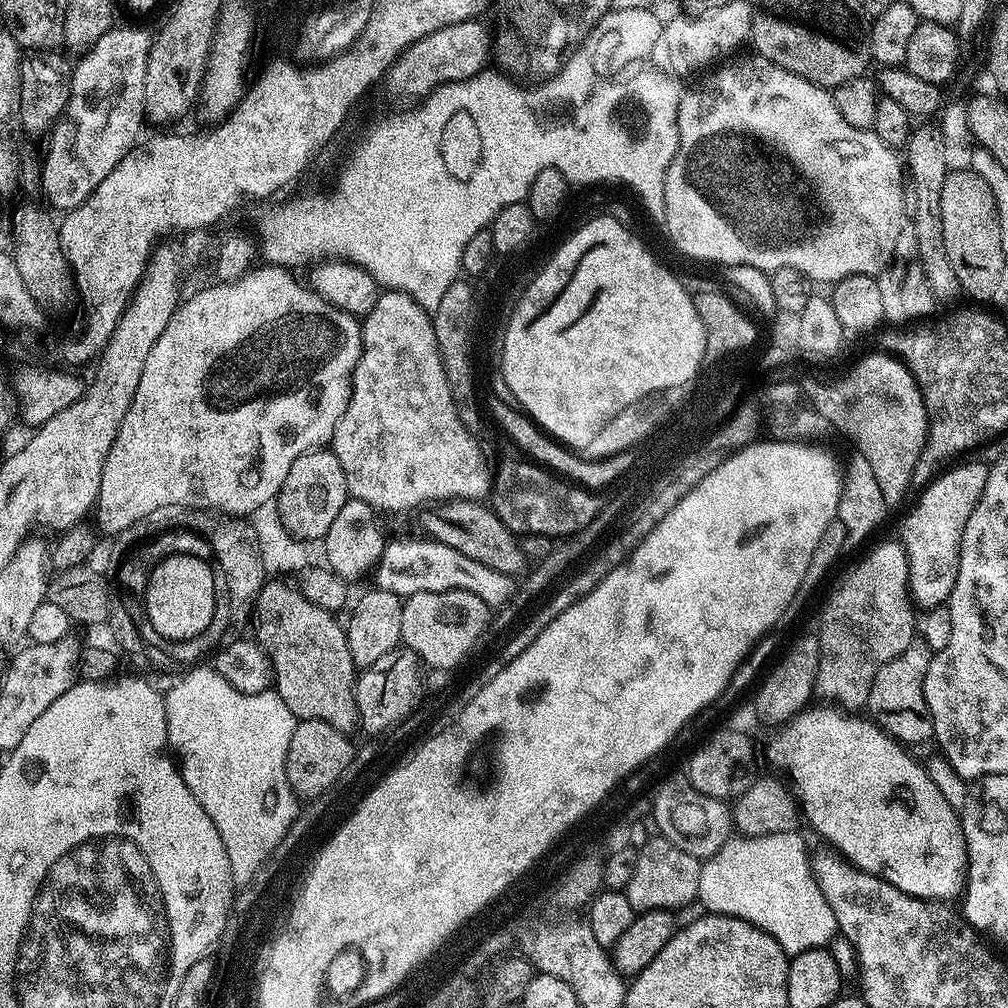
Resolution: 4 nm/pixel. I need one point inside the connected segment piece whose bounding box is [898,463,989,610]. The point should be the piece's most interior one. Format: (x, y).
(931, 534)

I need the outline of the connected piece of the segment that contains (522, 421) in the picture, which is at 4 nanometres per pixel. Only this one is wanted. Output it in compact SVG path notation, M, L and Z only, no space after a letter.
M496 399L491 401L491 405L493 418L500 423L501 430L524 451L521 453L527 459L589 490L600 490L600 487L610 485L610 478L618 470L629 464L629 455L625 455L622 452L614 453L612 456L607 456L604 459L585 460L583 457L576 455L561 441L549 436L531 416L525 414L519 407Z

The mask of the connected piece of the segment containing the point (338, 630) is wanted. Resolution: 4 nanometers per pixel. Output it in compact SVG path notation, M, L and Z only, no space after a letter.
M272 578L265 583L261 592L256 595L256 633L254 639L268 656L272 664L274 691L293 712L297 721L317 720L334 726L334 730L345 734L357 731L360 715L356 709L356 681L358 669L350 658L348 634L333 613L320 609L305 598L291 583L283 584L283 579Z

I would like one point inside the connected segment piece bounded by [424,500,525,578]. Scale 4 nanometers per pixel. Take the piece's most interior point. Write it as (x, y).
(473, 530)

